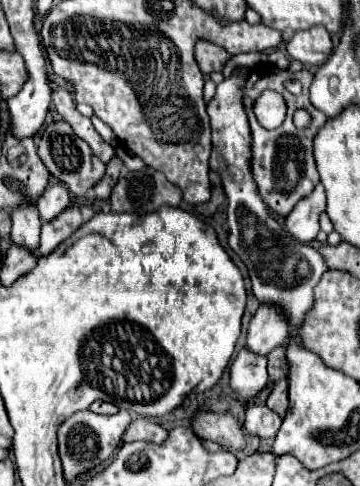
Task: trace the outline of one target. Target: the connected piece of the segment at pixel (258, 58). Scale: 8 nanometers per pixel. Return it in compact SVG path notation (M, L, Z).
M261 52L242 53L232 56L228 63L226 63L222 73L225 79L231 76L235 67L246 66L250 69L257 67L258 65L266 64L267 56Z

